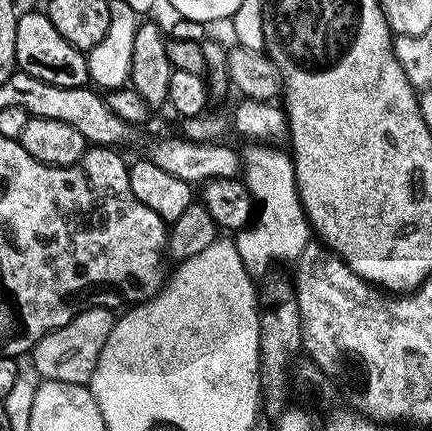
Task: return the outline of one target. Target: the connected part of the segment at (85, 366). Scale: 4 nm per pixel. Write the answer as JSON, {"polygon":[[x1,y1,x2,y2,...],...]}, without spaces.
{"polygon":[[90,307,75,317,67,327,44,337,31,354,31,360,41,379,88,386,115,324,115,317,109,313,112,312,105,307]]}

